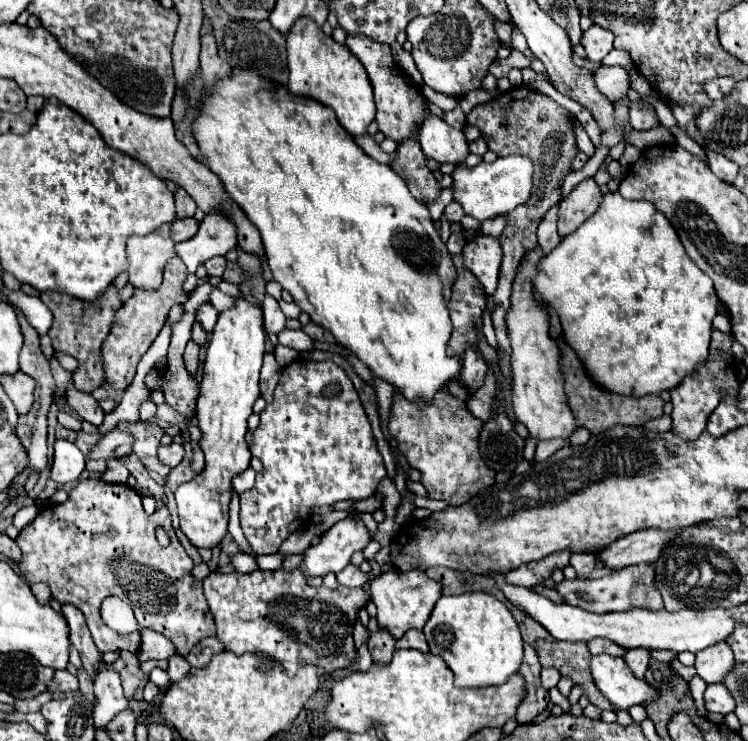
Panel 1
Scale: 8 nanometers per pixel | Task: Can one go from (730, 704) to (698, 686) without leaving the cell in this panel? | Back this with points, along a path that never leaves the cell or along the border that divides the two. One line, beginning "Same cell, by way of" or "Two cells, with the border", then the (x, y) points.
Two cells, with the border (707, 710), (704, 701), (704, 693), (706, 692), (706, 687), (708, 687), (708, 684)

